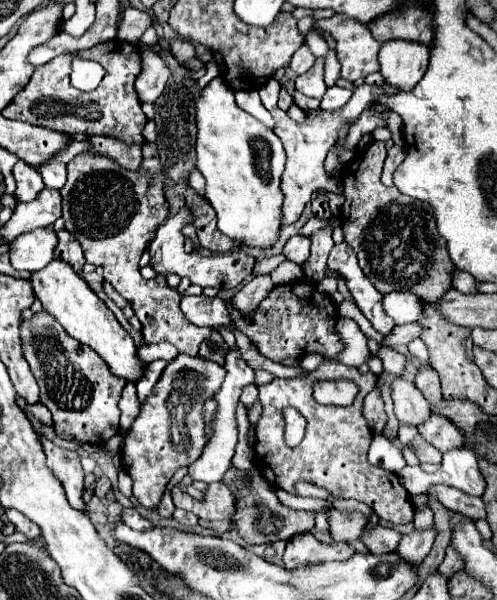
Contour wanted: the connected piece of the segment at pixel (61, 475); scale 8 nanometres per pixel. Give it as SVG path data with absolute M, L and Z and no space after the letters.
M44 435L40 437L42 449L46 453L46 465L56 475L56 479L62 483L68 503L74 509L80 509L86 513L86 503L82 499L84 493L84 469L80 465L80 455L74 451L60 449L52 441L48 441Z

